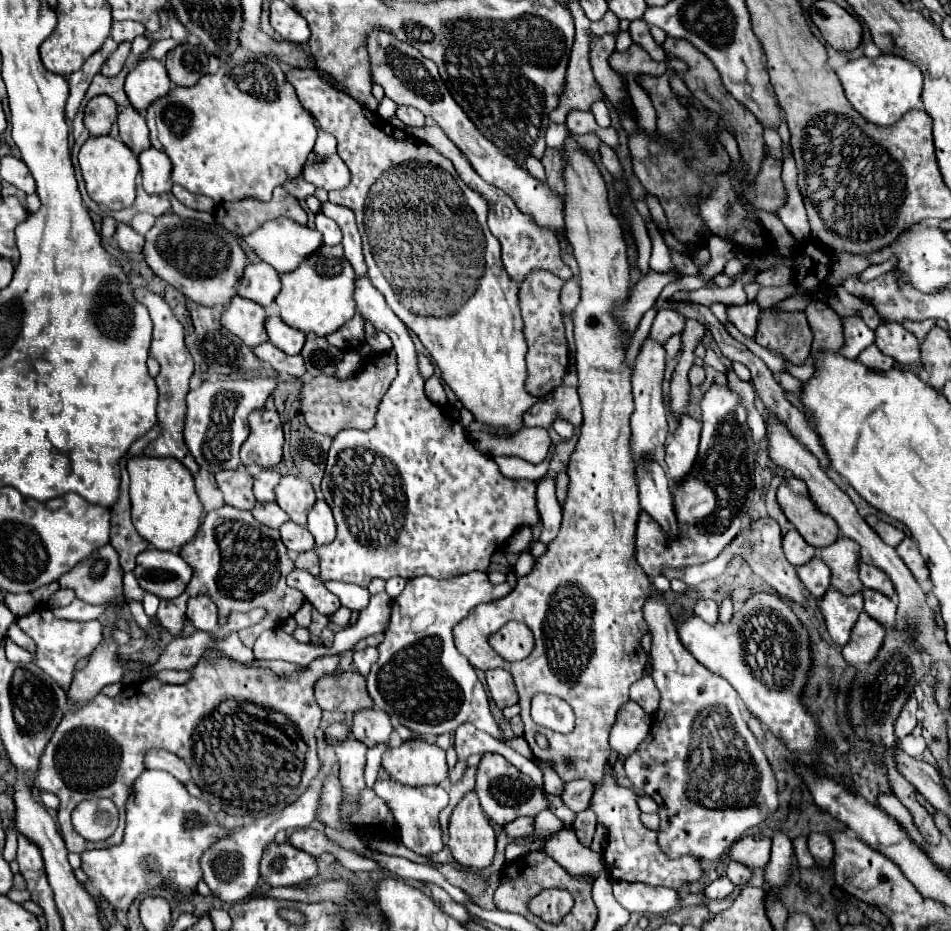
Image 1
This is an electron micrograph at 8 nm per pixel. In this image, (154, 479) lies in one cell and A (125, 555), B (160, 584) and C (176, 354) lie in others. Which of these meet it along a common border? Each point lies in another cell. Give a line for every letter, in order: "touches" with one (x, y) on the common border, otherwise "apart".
A: touches (136, 529)
B: touches (160, 549)
C: touches (172, 457)

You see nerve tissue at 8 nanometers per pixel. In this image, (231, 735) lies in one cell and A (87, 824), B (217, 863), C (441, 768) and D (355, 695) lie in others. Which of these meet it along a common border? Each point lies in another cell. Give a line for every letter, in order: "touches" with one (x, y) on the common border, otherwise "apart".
A: touches (93, 799)
B: touches (283, 807)
C: apart
D: touches (315, 683)

